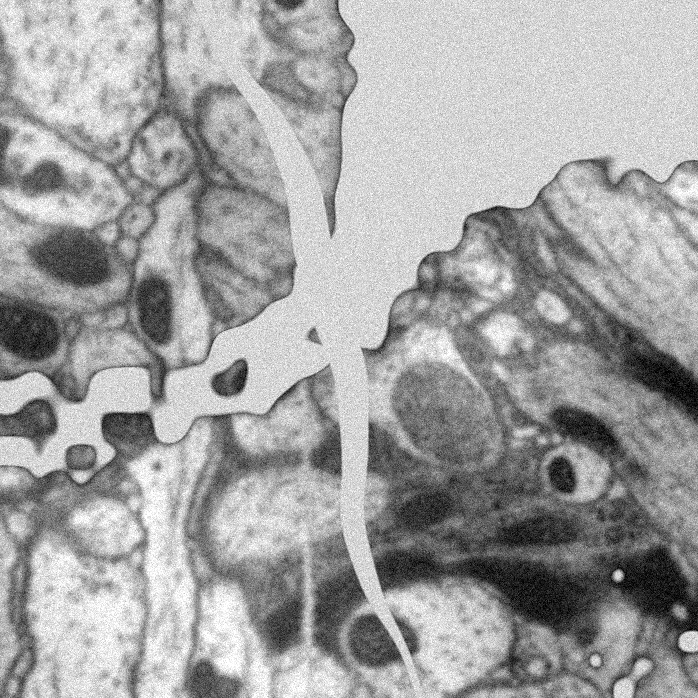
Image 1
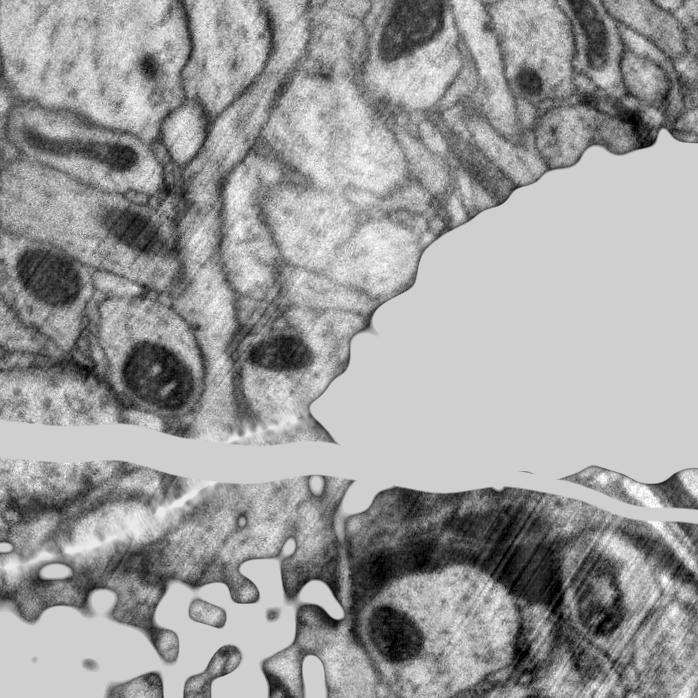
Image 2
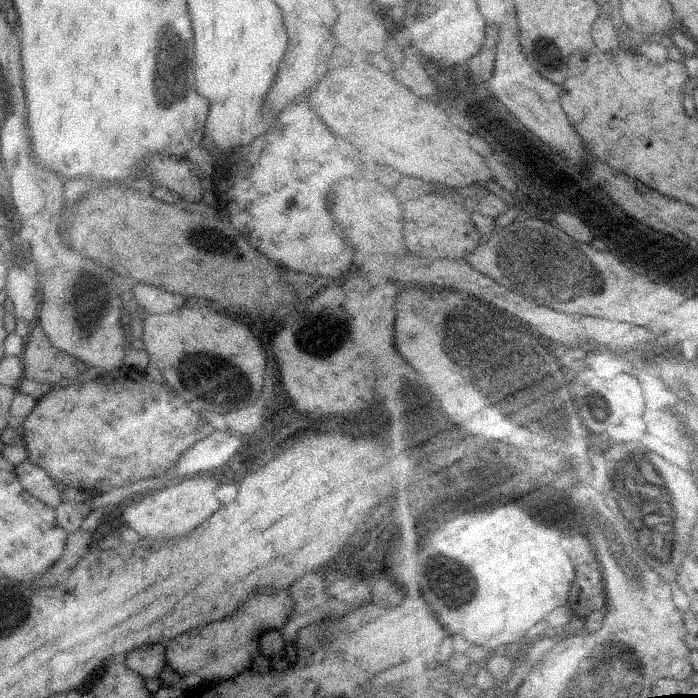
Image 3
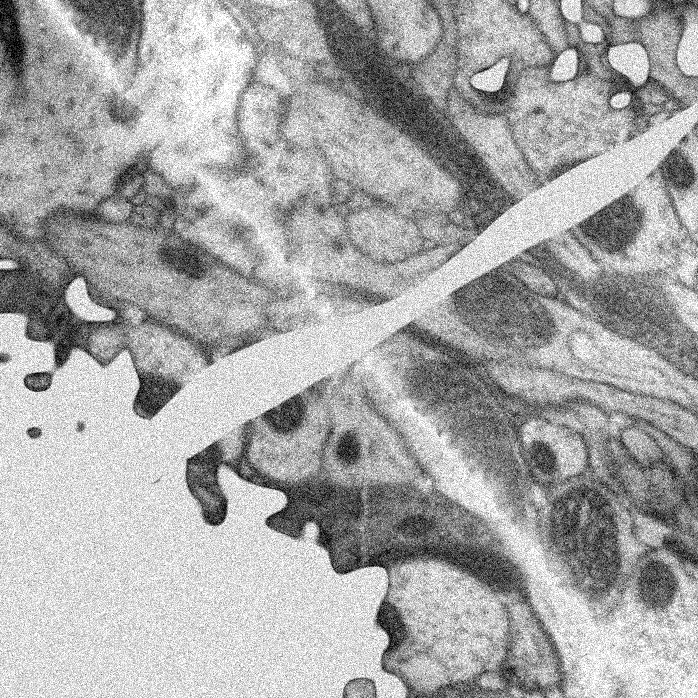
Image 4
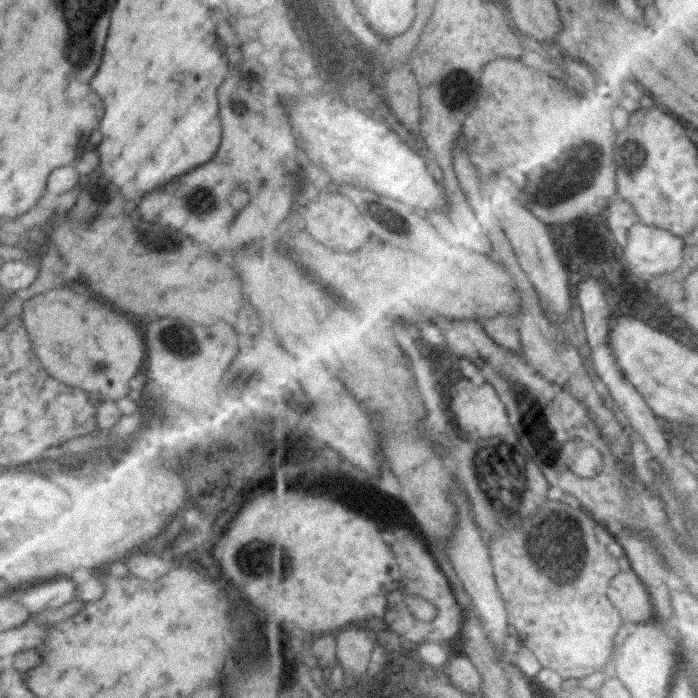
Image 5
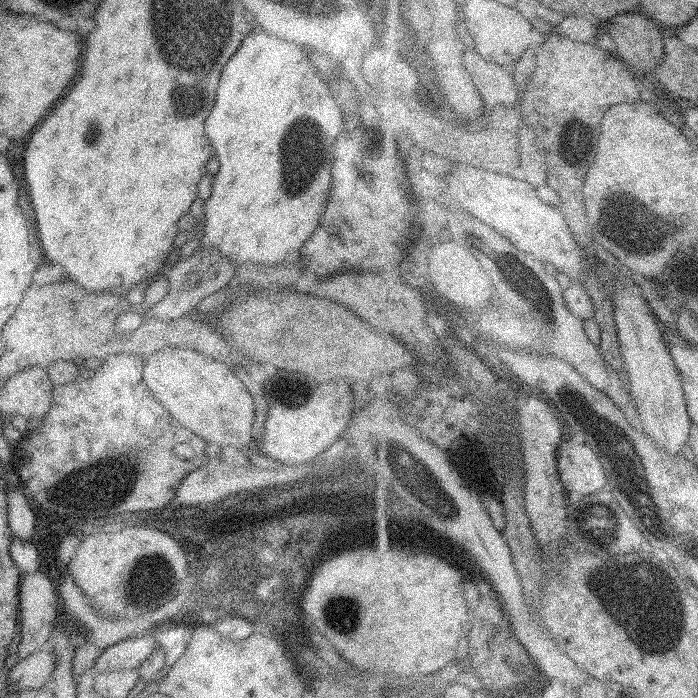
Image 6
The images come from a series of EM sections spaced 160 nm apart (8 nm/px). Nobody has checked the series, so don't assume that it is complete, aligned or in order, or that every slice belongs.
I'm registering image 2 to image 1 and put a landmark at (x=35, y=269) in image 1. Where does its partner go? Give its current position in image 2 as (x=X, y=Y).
(x=71, y=223)

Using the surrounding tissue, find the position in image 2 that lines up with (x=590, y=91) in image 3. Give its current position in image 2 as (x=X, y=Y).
(x=563, y=129)

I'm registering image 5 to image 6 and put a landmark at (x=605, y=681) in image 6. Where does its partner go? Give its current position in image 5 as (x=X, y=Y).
(x=503, y=623)

